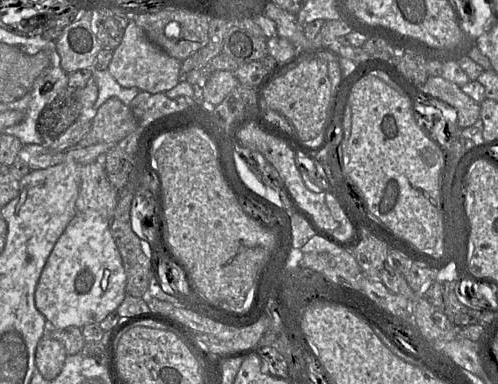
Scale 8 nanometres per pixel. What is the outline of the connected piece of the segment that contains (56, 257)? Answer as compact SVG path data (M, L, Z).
M94 210L77 212L55 243L41 272L35 289L37 309L49 322L49 327L63 329L69 326L82 328L100 323L115 311L126 296L126 274L122 258L110 230L110 219Z

